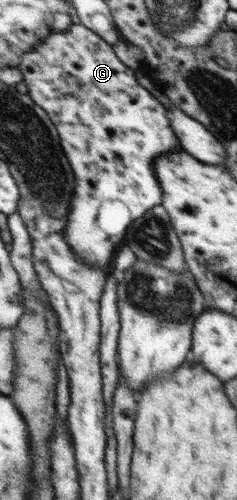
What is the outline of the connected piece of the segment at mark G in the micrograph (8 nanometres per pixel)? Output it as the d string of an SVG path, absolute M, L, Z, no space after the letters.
M75 21L66 30L51 32L40 44L37 44L31 51L23 54L21 61L17 66L23 74L23 79L29 89L28 96L39 106L44 109L51 118L53 125L59 133L60 142L62 143L63 151L66 158L69 160L72 167L75 179L76 188L74 189L72 200L70 201L70 212L68 215L68 223L64 229L64 238L78 257L82 257L86 263L94 265L94 267L106 267L111 261L113 253L117 253L126 239L127 228L141 215L145 215L150 209L162 203L162 189L159 187L156 172L154 171L154 163L160 154L168 154L169 152L178 152L183 150L173 128L170 126L167 108L155 97L152 93L145 89L138 81L136 70L126 66L114 52L112 45L107 43L100 35L91 31L83 24Z

